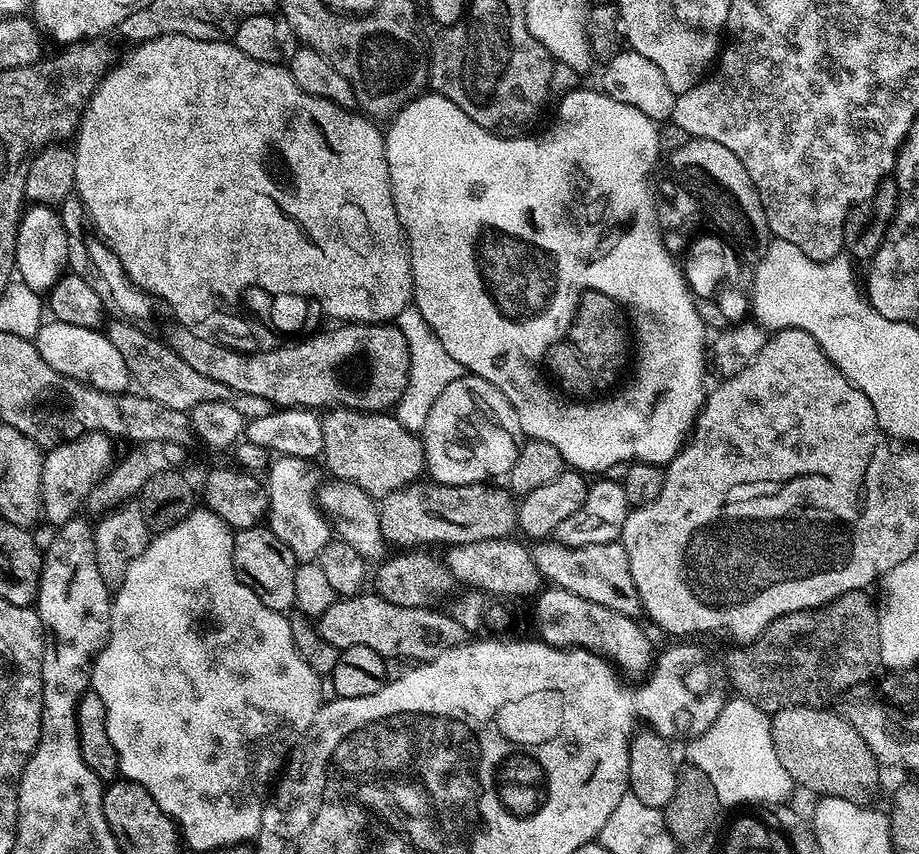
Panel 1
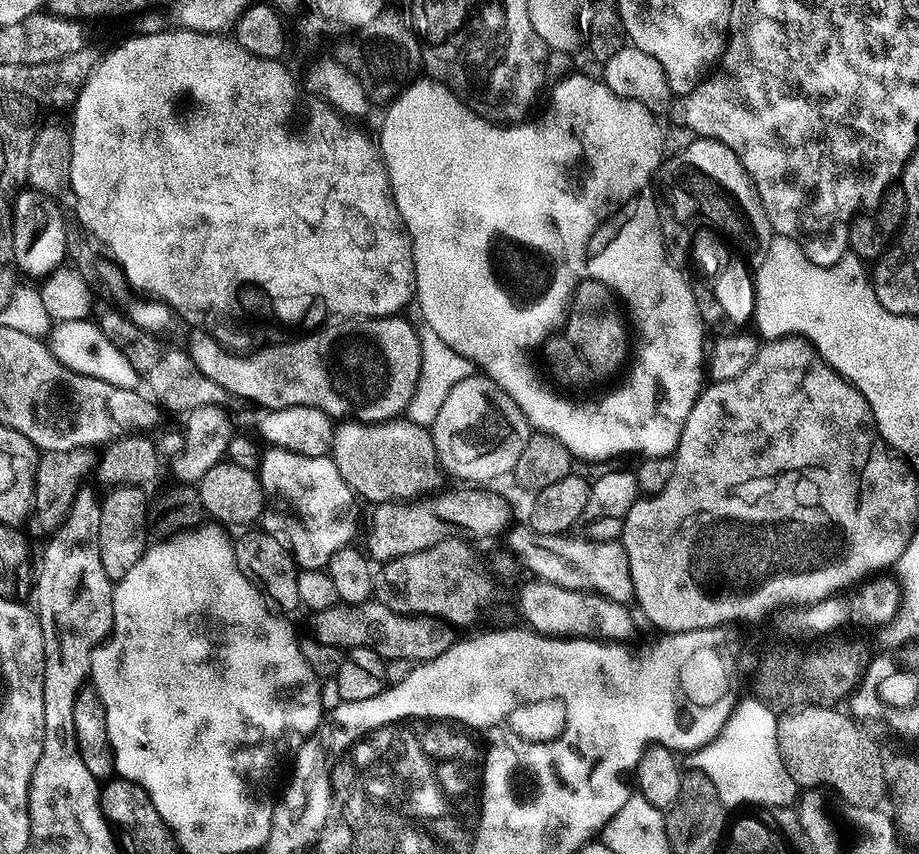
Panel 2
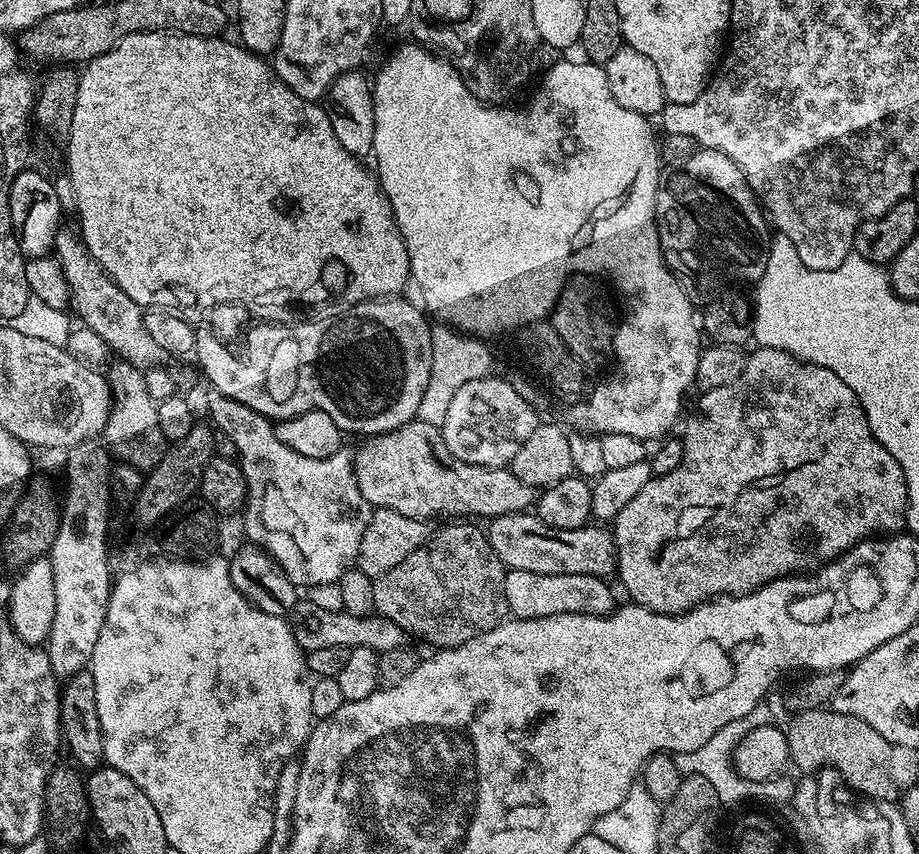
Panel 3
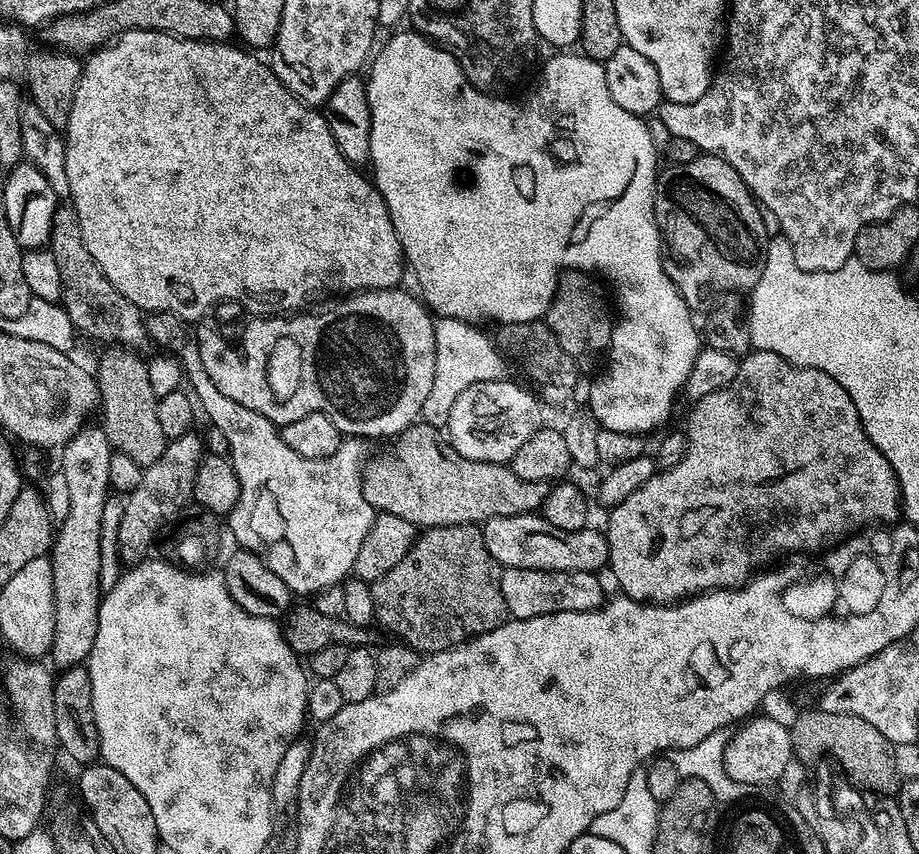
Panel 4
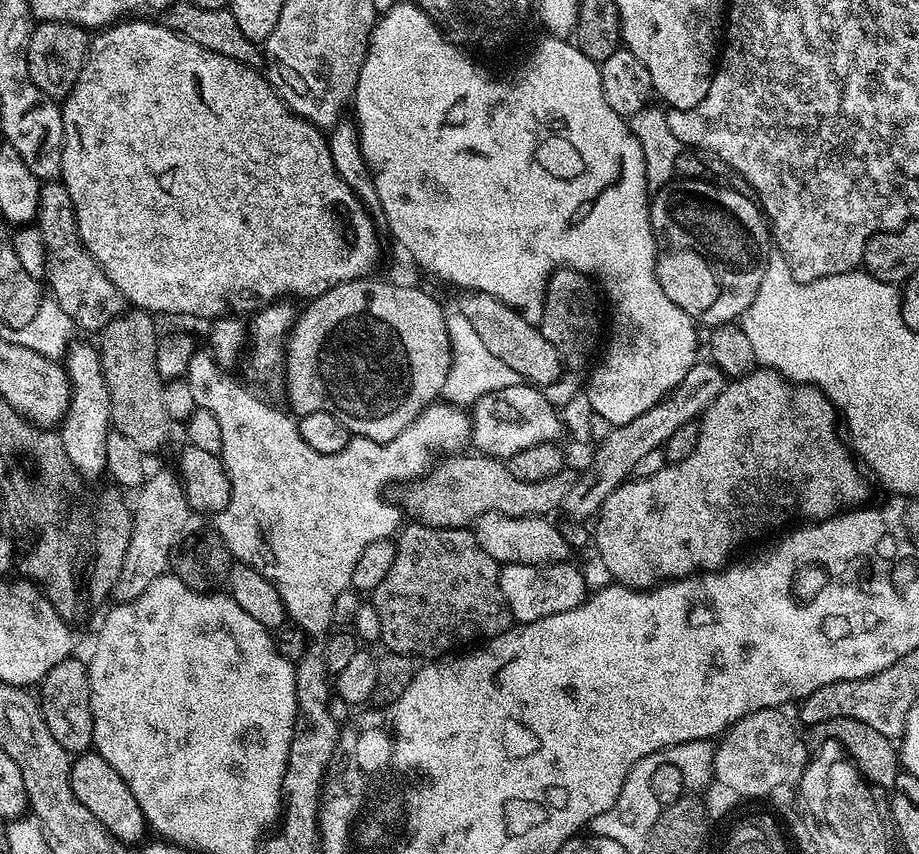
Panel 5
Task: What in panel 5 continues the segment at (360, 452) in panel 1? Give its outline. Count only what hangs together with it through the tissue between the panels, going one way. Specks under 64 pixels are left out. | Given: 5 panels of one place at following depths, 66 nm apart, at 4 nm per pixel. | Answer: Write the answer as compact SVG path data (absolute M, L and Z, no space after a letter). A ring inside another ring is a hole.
M448 454L443 457L440 465L437 463L427 474L419 477L408 488L408 493L404 496L402 508L405 513L408 512L413 521L434 526L435 528L468 528L475 525L476 519L482 514L493 512L503 516L542 516L547 517L548 512L552 512L561 507L570 494L574 481L573 474L568 470L554 474L554 478L542 478L542 482L522 482L522 478L514 478L510 474L507 463L503 459L495 456L486 456L483 454Z

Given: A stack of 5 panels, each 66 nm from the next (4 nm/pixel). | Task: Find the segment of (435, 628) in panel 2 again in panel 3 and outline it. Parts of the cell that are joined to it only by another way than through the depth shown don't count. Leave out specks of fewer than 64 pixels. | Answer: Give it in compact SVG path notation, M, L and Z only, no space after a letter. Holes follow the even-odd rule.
M307 598L297 599L290 610L292 633L298 646L305 654L310 650L319 650L325 646L342 646L346 649L373 648L377 654L386 650L394 650L405 643L406 634L390 618L379 614L359 616L351 612L338 610L322 610L311 604Z

